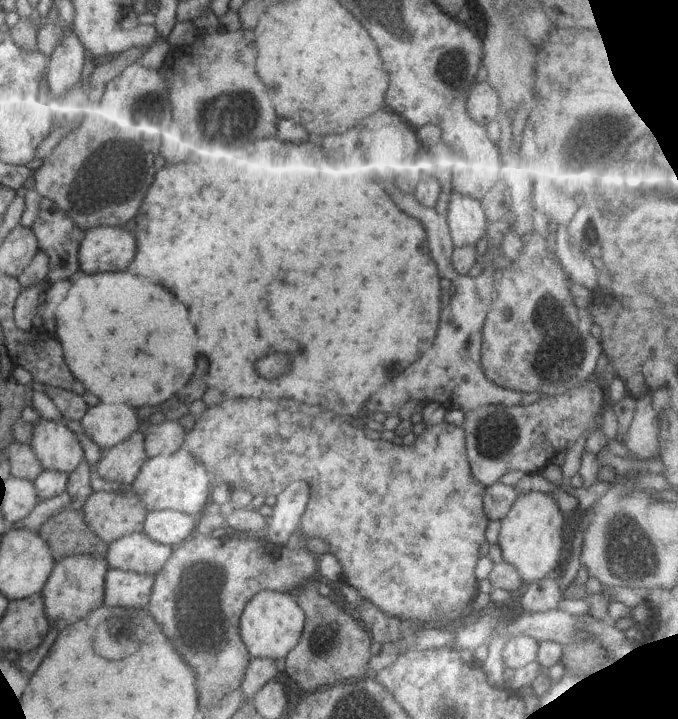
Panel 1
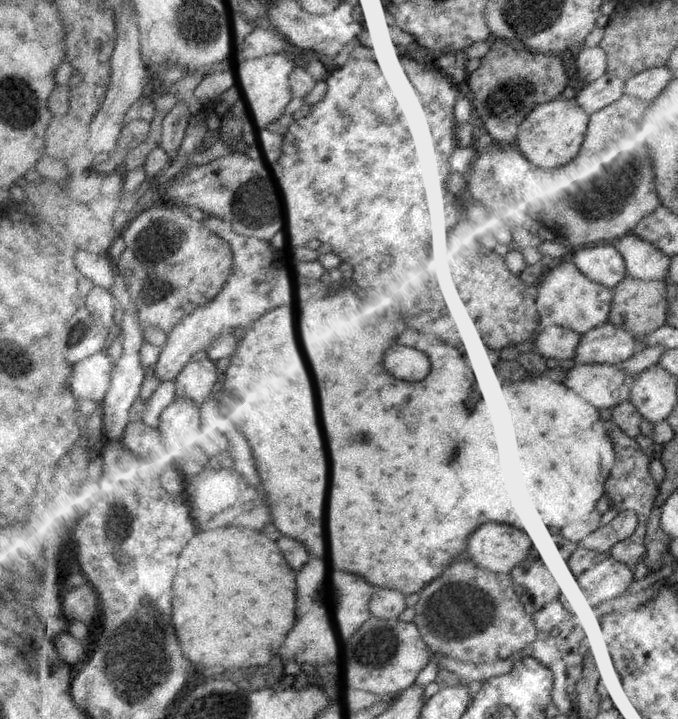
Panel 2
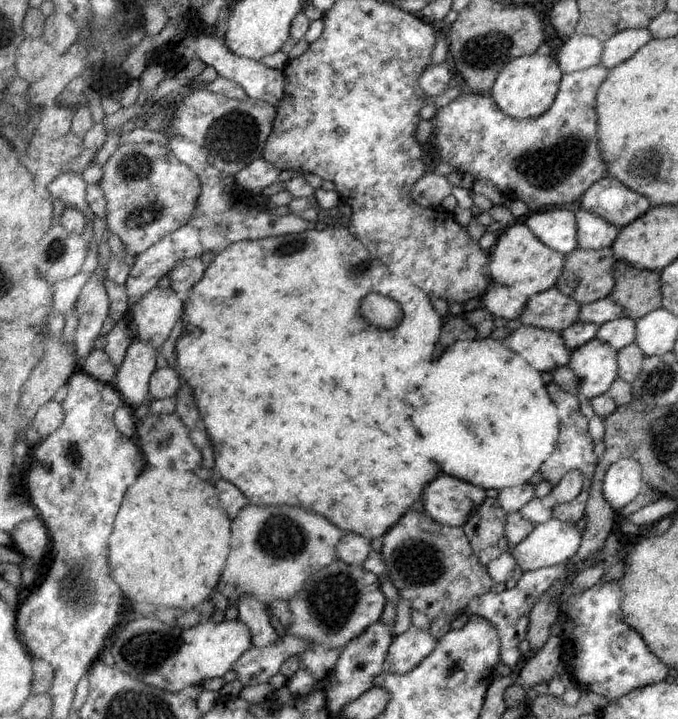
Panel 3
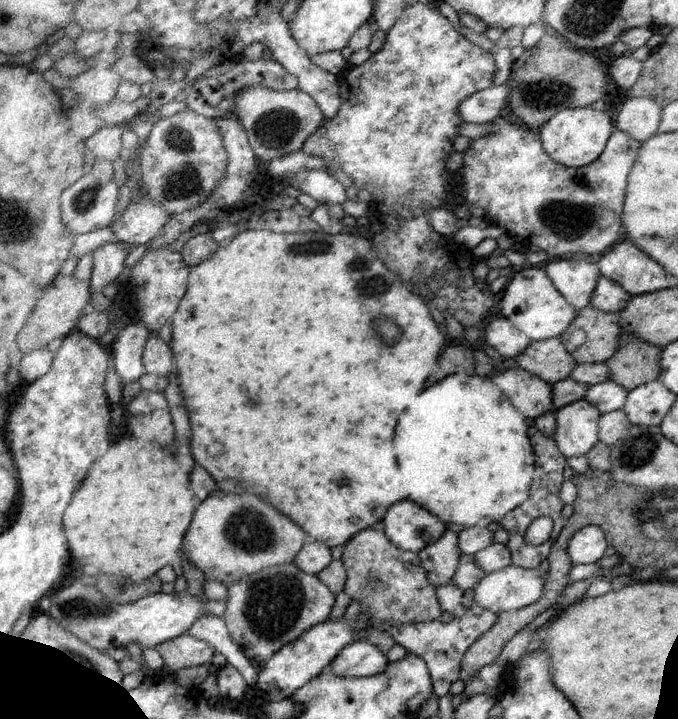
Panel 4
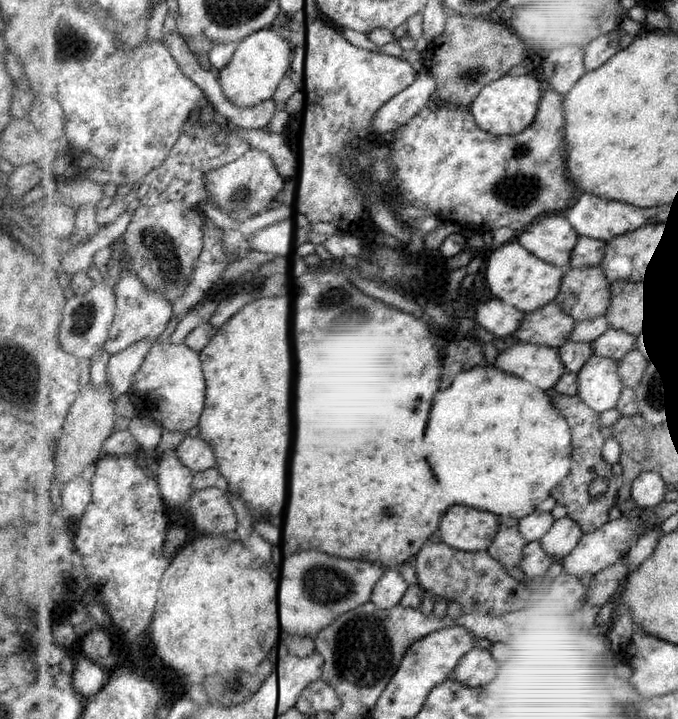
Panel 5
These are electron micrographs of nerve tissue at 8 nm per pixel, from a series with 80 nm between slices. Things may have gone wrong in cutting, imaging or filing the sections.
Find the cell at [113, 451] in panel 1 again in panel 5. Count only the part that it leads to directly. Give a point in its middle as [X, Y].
[551, 326]

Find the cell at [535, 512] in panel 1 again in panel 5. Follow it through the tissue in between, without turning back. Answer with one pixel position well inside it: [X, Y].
[263, 60]

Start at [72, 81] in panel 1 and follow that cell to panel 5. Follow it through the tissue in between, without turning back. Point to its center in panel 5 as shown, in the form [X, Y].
[479, 668]

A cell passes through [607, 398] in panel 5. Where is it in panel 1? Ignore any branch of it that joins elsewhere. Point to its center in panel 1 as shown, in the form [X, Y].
[54, 444]

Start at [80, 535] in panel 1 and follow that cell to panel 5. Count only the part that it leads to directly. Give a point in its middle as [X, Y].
[635, 304]

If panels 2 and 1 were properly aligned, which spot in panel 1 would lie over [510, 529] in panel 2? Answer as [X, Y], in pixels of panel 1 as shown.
[110, 265]

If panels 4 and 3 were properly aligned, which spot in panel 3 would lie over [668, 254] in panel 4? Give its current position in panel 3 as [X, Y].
[643, 182]

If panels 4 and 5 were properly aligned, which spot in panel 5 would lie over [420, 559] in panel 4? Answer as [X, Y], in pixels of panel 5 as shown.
[492, 556]

